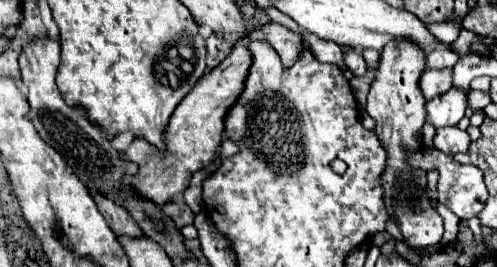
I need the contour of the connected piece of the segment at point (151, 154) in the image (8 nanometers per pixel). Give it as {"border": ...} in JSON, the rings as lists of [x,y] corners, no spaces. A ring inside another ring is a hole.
{"border":[[[242,40],[240,44],[236,44],[232,48],[230,56],[224,58],[214,70],[206,72],[196,82],[196,86],[184,96],[184,100],[176,106],[174,116],[170,118],[170,122],[162,134],[162,140],[166,144],[164,150],[154,148],[144,138],[134,138],[134,142],[128,146],[128,150],[122,156],[124,160],[136,162],[140,168],[136,178],[128,180],[134,186],[134,190],[144,198],[154,200],[160,206],[164,204],[162,210],[176,222],[178,228],[192,224],[194,212],[184,202],[170,202],[170,200],[180,198],[180,194],[190,184],[192,174],[196,170],[202,170],[204,166],[208,166],[218,156],[222,134],[224,134],[222,120],[226,116],[226,110],[236,102],[238,94],[242,92],[242,84],[248,74],[250,62],[252,62],[252,58],[248,52],[248,42]]]}

